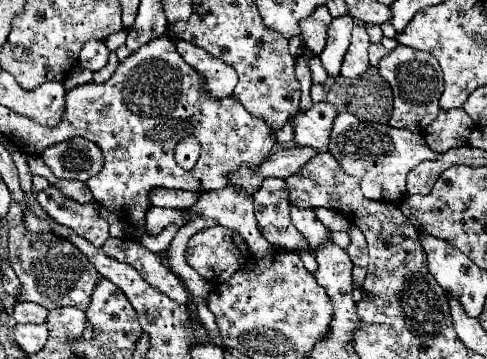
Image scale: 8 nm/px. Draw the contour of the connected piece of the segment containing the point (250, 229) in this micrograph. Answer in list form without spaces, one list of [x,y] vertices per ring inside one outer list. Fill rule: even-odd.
[[[232,189],[204,191],[204,193],[200,193],[196,205],[192,205],[186,213],[190,215],[188,223],[204,217],[204,219],[214,219],[218,225],[222,225],[222,227],[226,227],[226,229],[230,229],[230,231],[240,233],[240,235],[244,237],[244,241],[248,241],[248,247],[250,247],[252,257],[264,257],[264,255],[276,251],[276,247],[274,247],[272,243],[264,241],[264,237],[262,237],[262,233],[260,233],[260,227],[258,227],[258,223],[256,223],[256,215],[254,215],[252,197],[244,197],[244,193],[240,193],[240,191],[236,191],[236,189],[234,189],[234,191],[232,191]]]

